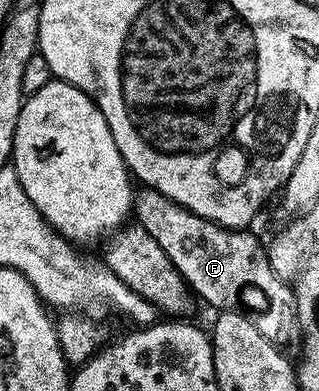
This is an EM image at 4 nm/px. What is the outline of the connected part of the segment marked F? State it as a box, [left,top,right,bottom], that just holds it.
[133,187,296,312]

